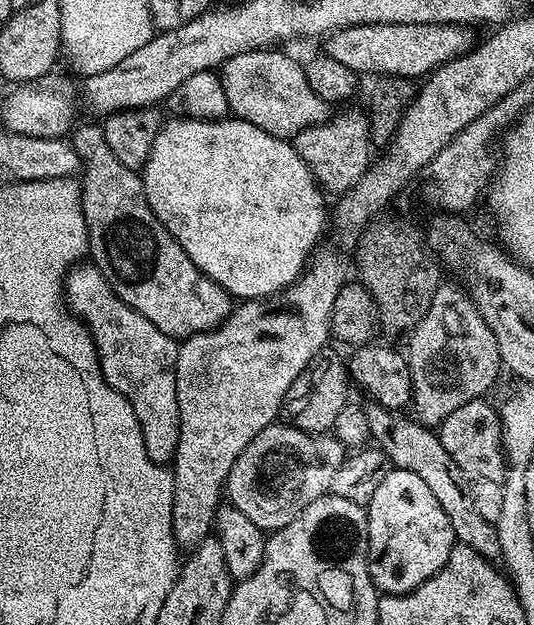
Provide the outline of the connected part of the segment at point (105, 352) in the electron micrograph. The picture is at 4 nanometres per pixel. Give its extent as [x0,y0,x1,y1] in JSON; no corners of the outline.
[66,261,180,465]

